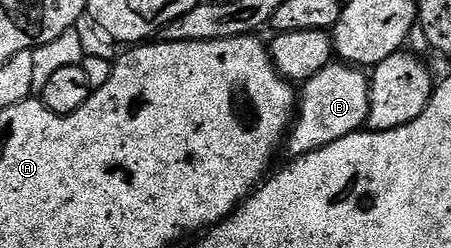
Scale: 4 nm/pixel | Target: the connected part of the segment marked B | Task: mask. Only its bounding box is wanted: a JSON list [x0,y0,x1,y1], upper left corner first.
[285,61,370,156]

